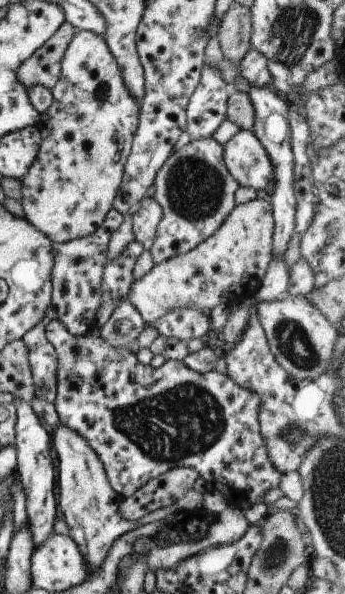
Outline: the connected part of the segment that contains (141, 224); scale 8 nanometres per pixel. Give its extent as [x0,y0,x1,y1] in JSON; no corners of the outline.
[131,197,163,251]

